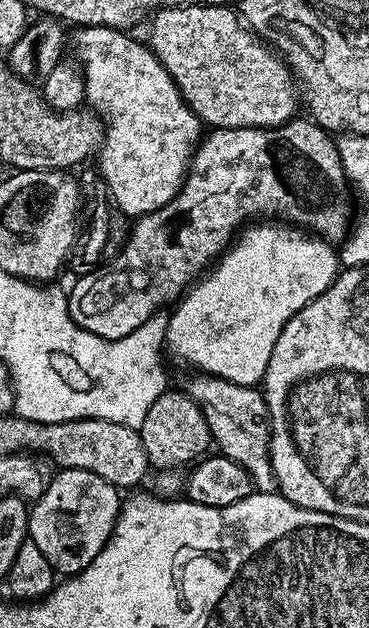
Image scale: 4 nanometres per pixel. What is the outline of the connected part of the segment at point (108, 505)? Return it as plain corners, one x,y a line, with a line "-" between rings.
61,469
45,488
44,495
35,499
28,515
28,538
38,544
57,575
80,573
102,552
120,516
120,494
117,487
102,480
102,476
94,476
94,472

